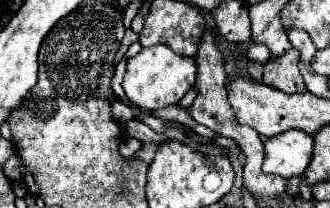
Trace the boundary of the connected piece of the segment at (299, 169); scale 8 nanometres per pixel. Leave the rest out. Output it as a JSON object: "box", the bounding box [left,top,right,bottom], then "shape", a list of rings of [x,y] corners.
{"box":[263,129,313,177],"shape":[[[289,129],[265,143],[263,171],[281,177],[301,177],[313,159],[313,137],[301,129]]]}

